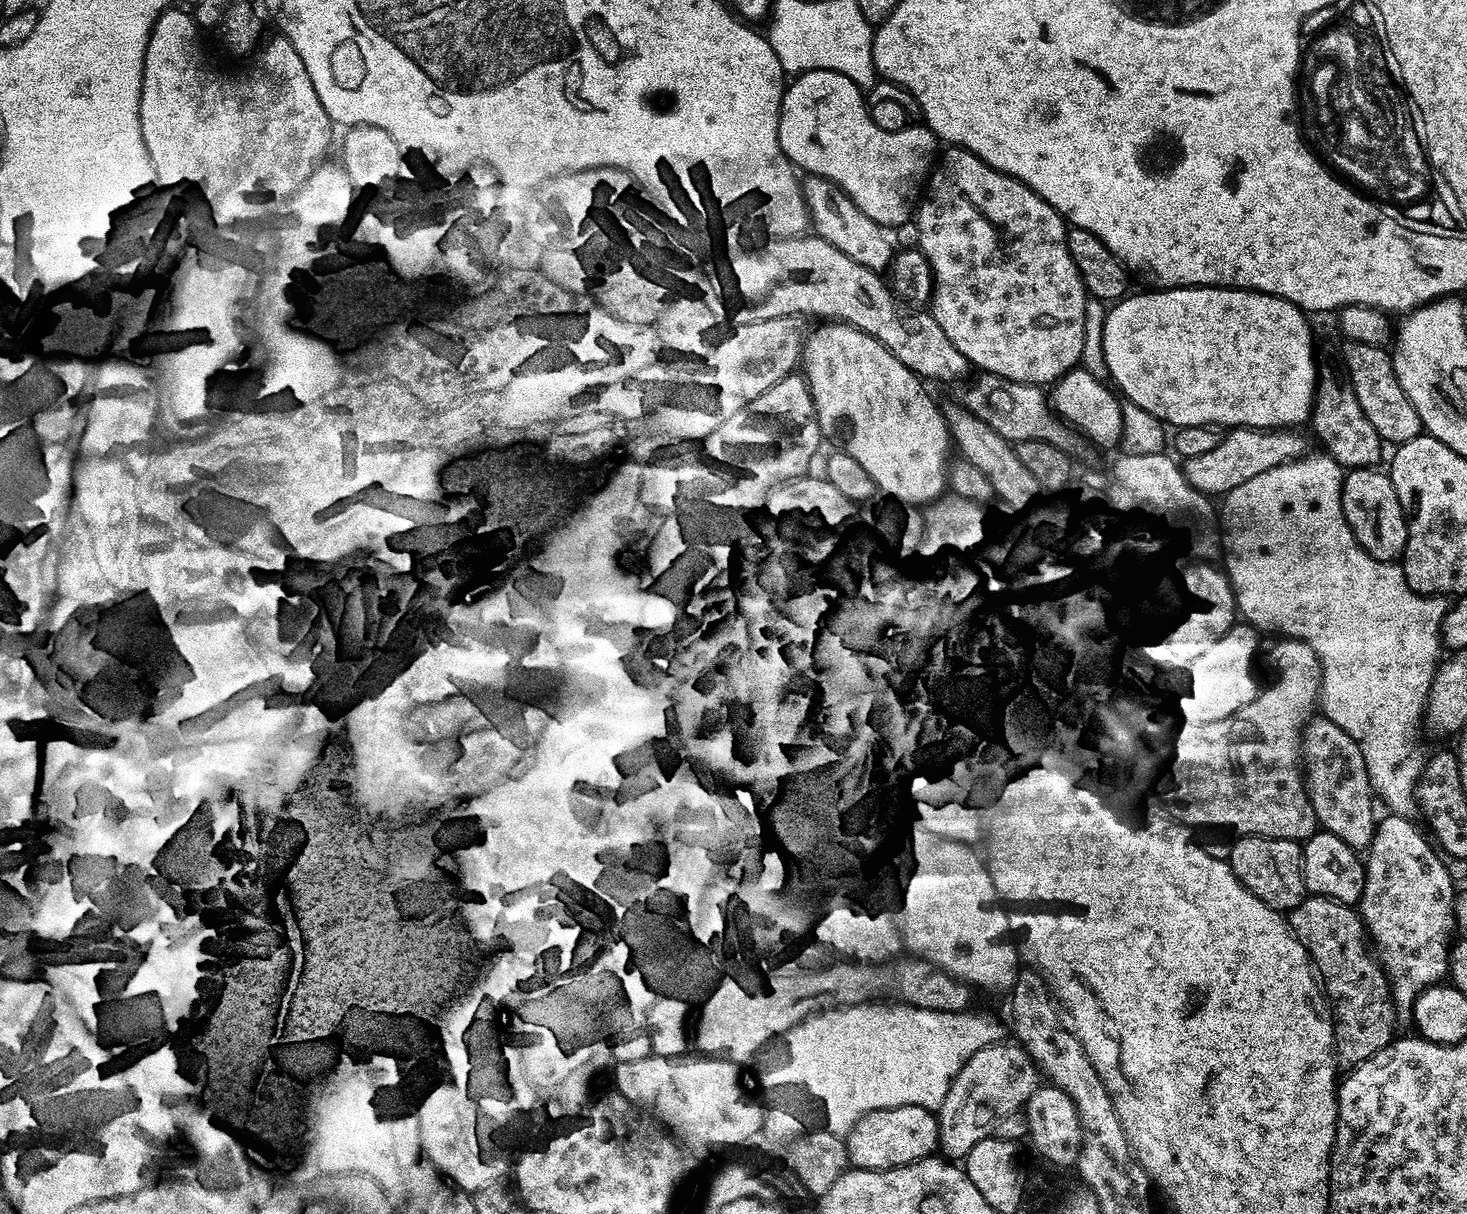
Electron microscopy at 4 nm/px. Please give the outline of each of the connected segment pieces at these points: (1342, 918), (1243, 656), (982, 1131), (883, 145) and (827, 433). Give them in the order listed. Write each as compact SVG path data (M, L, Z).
M1313 895L1287 913L1286 919L1322 977L1322 987L1330 1001L1330 1015L1334 1021L1337 1065L1344 1070L1354 1069L1391 1044L1397 1035L1398 1013L1392 1000L1390 980L1387 980L1389 977L1381 961L1377 957L1376 961L1364 945L1365 921L1355 907Z
M1243 622L1233 624L1218 642L1213 642L1198 658L1194 658L1186 666L1188 677L1184 680L1184 685L1177 691L1174 696L1174 712L1183 723L1197 724L1198 722L1218 722L1218 718L1230 718L1242 706L1246 706L1256 697L1258 685L1256 685L1256 636L1257 629L1252 625Z
M1001 1042L978 1050L978 1054L962 1066L938 1110L939 1151L953 1162L963 1161L978 1142L995 1133L998 1122L1002 1122L1006 1114L1021 1111L1030 1094L1041 1084L1042 1077L1035 1062L1019 1044Z
M834 70L801 72L784 89L778 138L797 169L837 184L875 224L894 230L913 219L915 201L938 156L938 141L926 126L891 132L874 126L862 89Z
M820 322L813 332L809 331L804 338L802 347L802 375L808 382L808 389L812 395L814 402L814 410L818 418L818 426L820 427L820 435L825 441L833 440L835 447L839 451L850 454L850 458L855 458L866 474L870 474L870 478L876 483L877 489L881 493L892 496L895 503L901 506L927 506L934 500L940 499L946 488L946 477L948 474L948 462L950 459L950 437L948 434L948 424L944 420L944 414L941 405L936 405L932 401L932 396L927 392L925 381L912 372L902 362L898 362L898 358L894 358L894 354L890 354L890 350L886 350L886 346L882 346L882 342L878 342L870 334L866 334L862 330L858 330L849 324L839 322Z

